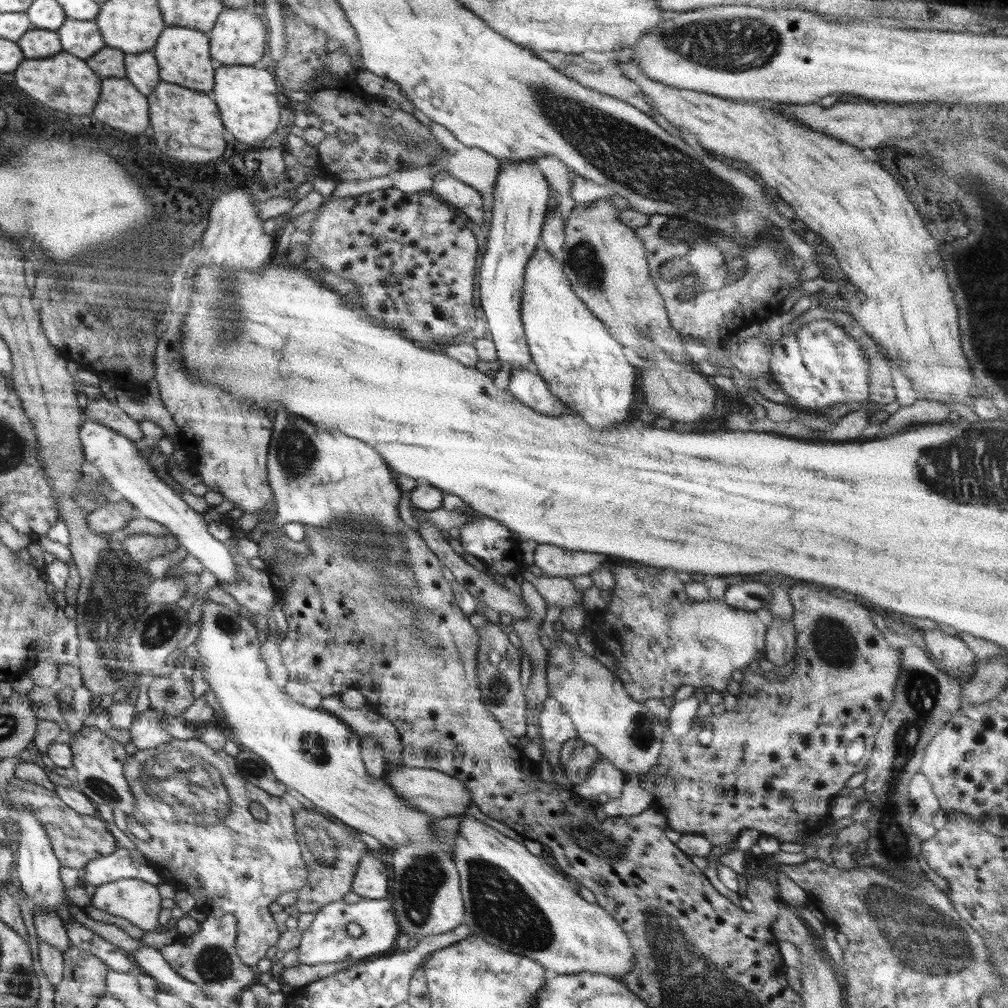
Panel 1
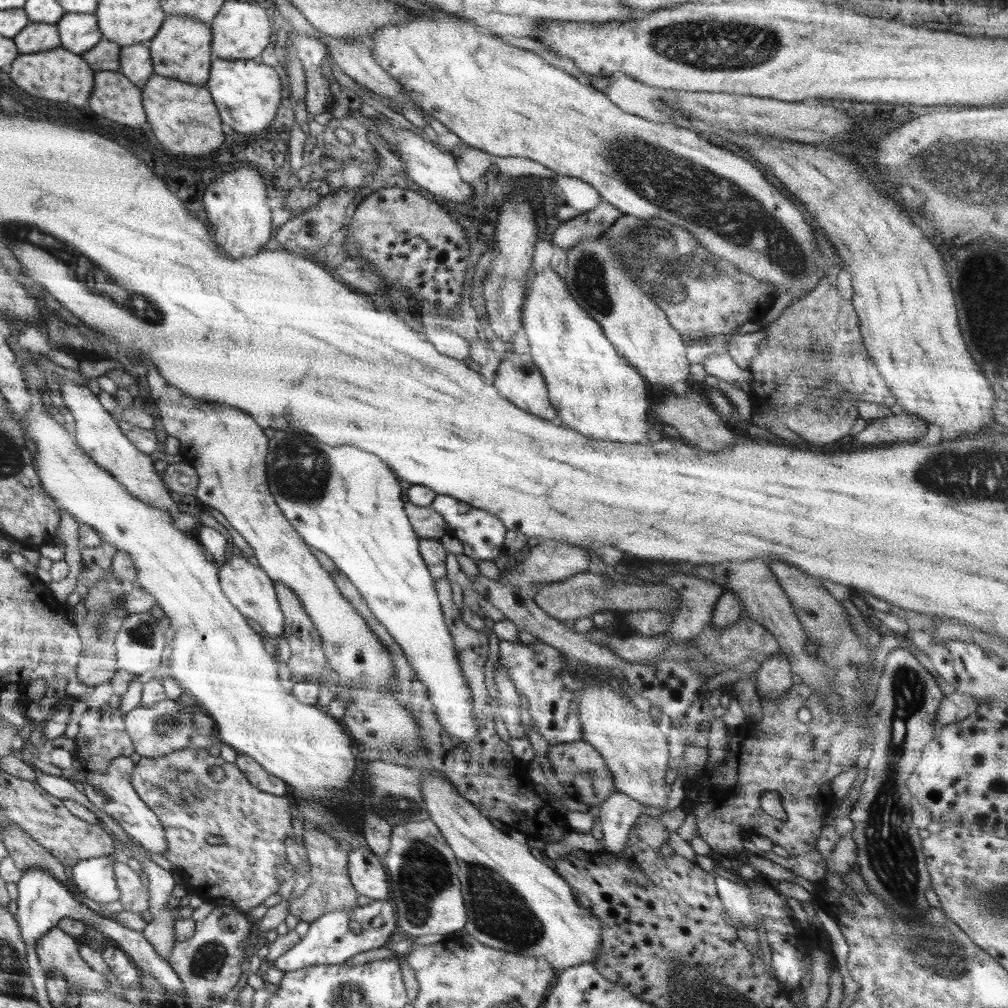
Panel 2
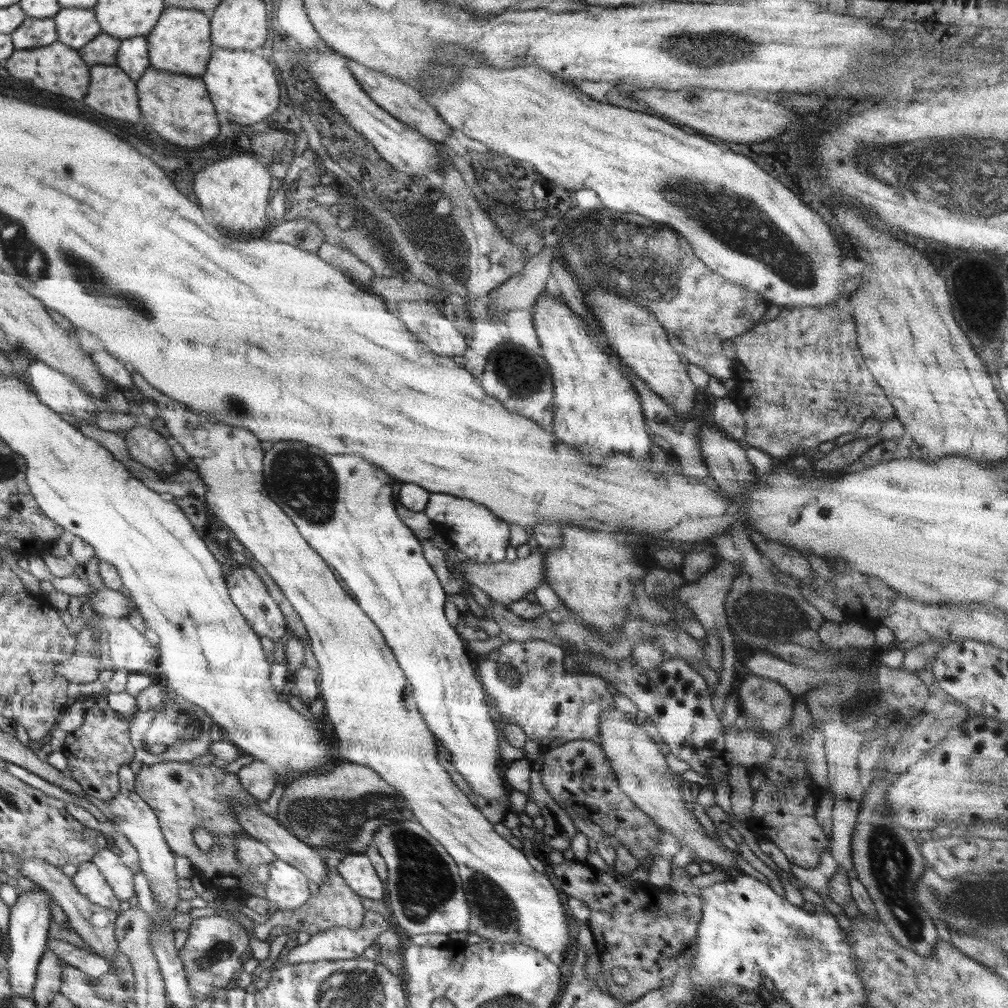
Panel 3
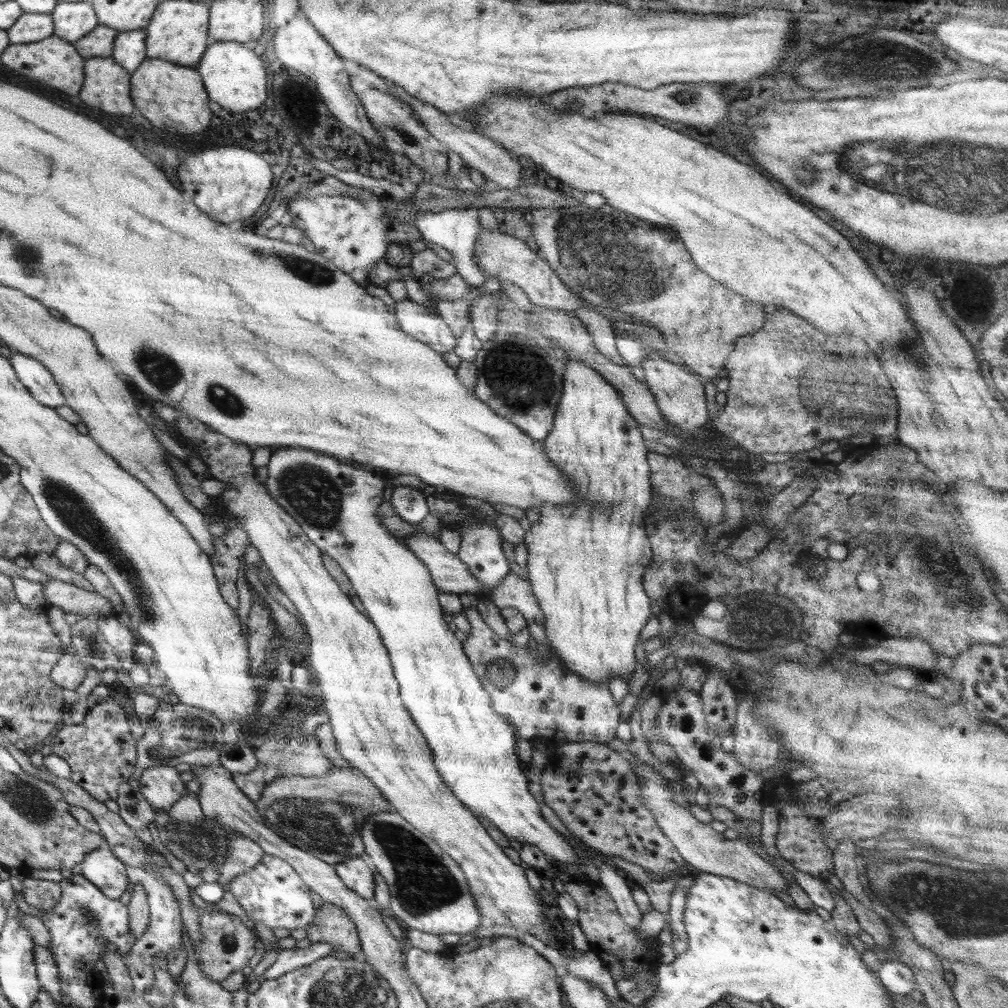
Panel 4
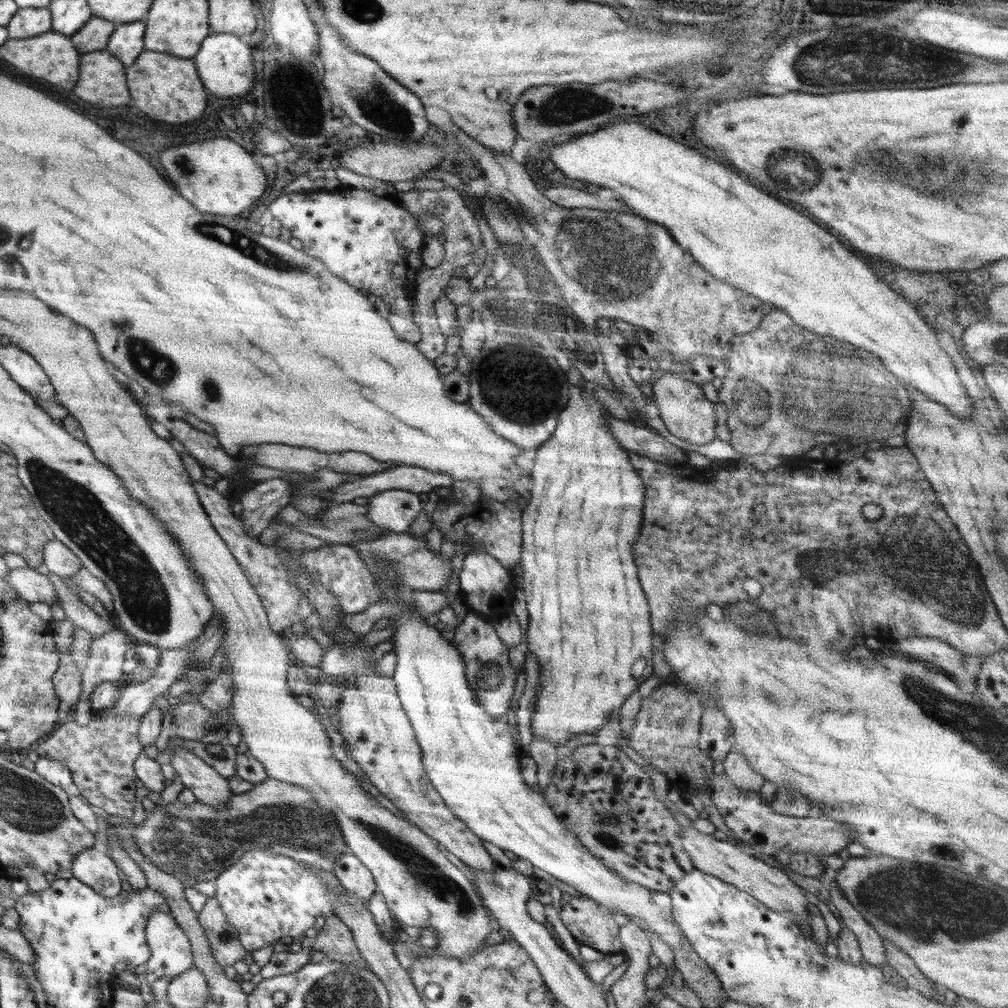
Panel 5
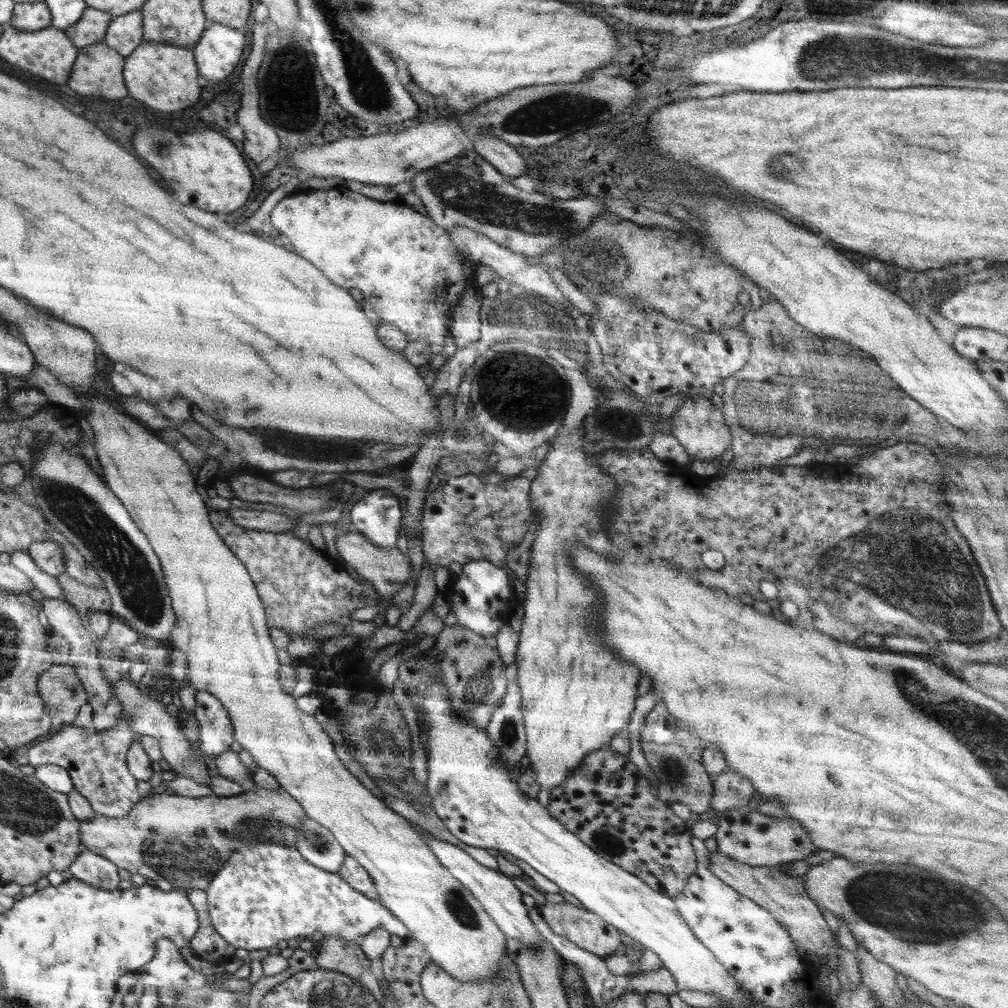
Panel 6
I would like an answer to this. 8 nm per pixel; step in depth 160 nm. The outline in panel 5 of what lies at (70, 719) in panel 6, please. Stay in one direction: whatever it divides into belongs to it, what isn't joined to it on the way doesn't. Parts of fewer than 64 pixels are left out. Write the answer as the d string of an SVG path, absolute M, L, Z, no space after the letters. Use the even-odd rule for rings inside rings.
M69 654L62 655L60 668L55 672L53 679L56 696L65 703L75 706L80 700L80 670L76 668Z

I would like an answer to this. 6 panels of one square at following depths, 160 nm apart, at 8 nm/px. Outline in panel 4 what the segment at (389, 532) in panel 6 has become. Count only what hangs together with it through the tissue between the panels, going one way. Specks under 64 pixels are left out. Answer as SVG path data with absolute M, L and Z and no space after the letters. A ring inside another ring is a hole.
M398 486L393 490L390 500L394 512L408 524L418 526L428 516L429 508L421 490L410 486Z

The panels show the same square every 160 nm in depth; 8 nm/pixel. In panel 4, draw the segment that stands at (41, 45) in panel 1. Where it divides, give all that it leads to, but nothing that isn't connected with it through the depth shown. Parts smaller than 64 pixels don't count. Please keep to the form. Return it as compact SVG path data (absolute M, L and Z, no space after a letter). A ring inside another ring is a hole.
M24 13L20 20L7 28L10 44L28 44L38 42L53 35L53 18L51 14Z

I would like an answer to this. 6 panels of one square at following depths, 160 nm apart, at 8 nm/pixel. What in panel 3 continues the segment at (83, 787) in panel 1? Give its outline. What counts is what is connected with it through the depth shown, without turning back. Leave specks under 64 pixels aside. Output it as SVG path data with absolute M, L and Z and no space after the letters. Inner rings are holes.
M124 765L119 770L120 787L114 799L104 802L108 806L111 820L119 826L122 834L136 847L138 851L141 871L149 882L154 902L160 904L168 914L176 910L180 902L180 885L174 871L174 853L164 838L158 817L154 811L138 796L135 789L135 774L130 765Z

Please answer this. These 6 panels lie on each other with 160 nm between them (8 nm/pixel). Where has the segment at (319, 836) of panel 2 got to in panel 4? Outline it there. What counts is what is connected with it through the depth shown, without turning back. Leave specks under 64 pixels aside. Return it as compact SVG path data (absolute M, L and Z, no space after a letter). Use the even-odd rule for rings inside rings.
M324 902L320 908L315 910L312 924L308 925L305 930L311 944L324 942L330 944L335 950L351 956L361 952L361 944L354 922L348 920L342 908L330 902Z

